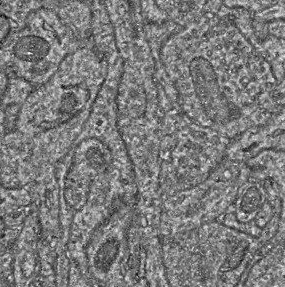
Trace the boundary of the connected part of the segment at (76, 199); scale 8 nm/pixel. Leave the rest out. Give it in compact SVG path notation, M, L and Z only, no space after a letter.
M100 139L85 140L79 147L77 154L74 142L73 147L74 159L72 160L72 167L68 173L66 182L66 199L72 209L80 210L86 205L89 199L89 191L92 183L108 167L111 161L111 149L107 143Z

